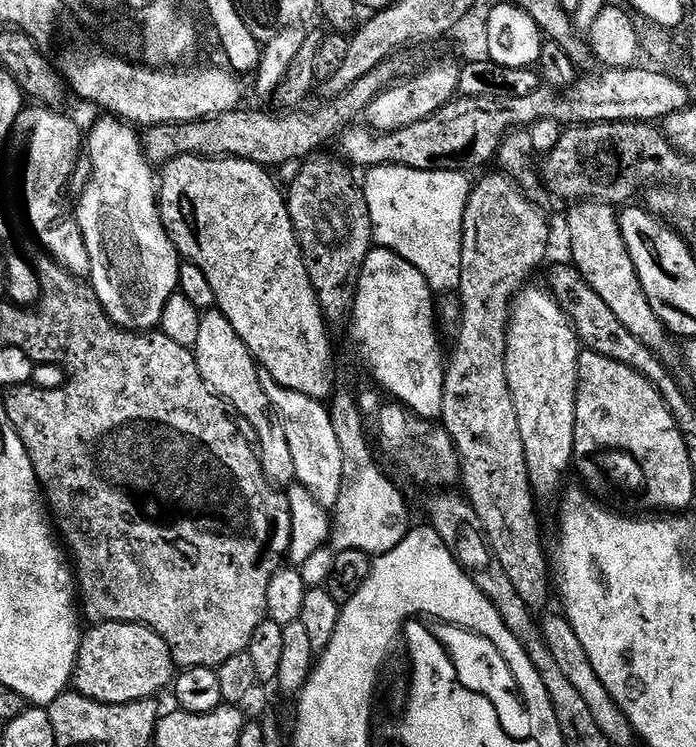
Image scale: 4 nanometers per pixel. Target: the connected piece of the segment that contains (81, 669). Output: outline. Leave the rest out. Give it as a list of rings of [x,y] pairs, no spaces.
[[[106,620],[96,622],[91,625],[92,629],[85,631],[80,637],[80,646],[76,654],[76,662],[74,669],[74,688],[75,691],[82,693],[84,696],[89,696],[92,700],[101,700],[104,704],[128,704],[131,700],[146,700],[155,697],[156,691],[160,687],[171,685],[174,679],[174,661],[172,658],[172,649],[168,647],[168,643],[158,635],[156,631],[148,627],[147,624],[132,624],[129,620]]]

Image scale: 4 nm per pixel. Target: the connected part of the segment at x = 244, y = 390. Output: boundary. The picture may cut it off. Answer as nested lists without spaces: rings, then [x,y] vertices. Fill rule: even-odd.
[[[208,310],[201,315],[194,355],[204,381],[227,401],[231,411],[246,422],[250,422],[255,443],[258,445],[258,465],[260,464],[261,470],[272,479],[269,481],[276,486],[292,484],[296,477],[294,460],[290,458],[290,448],[286,446],[286,438],[281,431],[278,431],[272,403],[260,382],[258,366],[252,360],[248,348],[238,338],[234,326],[230,326],[230,322],[220,311]]]

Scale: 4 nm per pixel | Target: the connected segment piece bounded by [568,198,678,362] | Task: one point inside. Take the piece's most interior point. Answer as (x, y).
(599, 253)

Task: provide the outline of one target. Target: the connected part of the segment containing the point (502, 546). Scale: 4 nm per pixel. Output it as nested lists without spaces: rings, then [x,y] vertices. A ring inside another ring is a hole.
[[[494,170],[489,176],[484,176],[480,181],[471,185],[468,193],[468,201],[464,210],[464,221],[462,222],[462,254],[460,255],[460,282],[458,285],[458,325],[460,329],[456,332],[456,341],[452,344],[452,353],[449,351],[446,356],[446,367],[444,370],[444,389],[442,390],[442,404],[440,406],[439,419],[442,427],[452,439],[452,445],[456,447],[456,454],[460,458],[460,480],[464,484],[463,493],[471,504],[472,509],[478,514],[480,527],[484,530],[484,535],[488,538],[488,547],[491,548],[495,563],[506,570],[506,578],[514,582],[514,590],[518,591],[519,597],[526,602],[528,608],[534,612],[546,605],[548,602],[548,588],[550,592],[550,556],[544,553],[544,544],[540,541],[540,524],[536,521],[536,504],[532,483],[528,481],[528,467],[526,466],[526,454],[522,450],[522,434],[518,434],[518,414],[514,414],[514,402],[510,394],[510,386],[506,382],[506,337],[508,336],[508,313],[510,305],[517,292],[525,287],[528,275],[539,266],[544,260],[544,255],[548,252],[548,220],[544,217],[545,209],[536,204],[532,204],[525,198],[519,186],[510,177],[504,175],[500,170]]]

